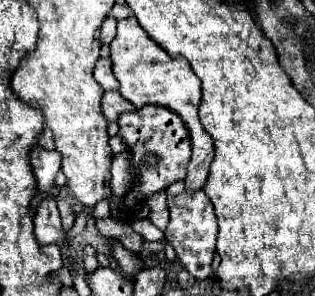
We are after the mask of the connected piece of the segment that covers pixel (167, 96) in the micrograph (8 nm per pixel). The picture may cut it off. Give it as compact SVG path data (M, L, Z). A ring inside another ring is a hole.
M135 17L123 19L117 25L117 35L111 43L111 59L113 59L113 73L117 81L121 83L119 93L131 101L137 109L143 105L161 105L177 113L185 127L189 129L191 145L193 145L193 155L187 165L187 191L197 191L205 185L209 165L213 159L213 139L207 135L203 125L199 123L197 109L201 103L201 83L199 77L191 71L189 63L183 57L169 57L163 47L159 47L137 23Z

